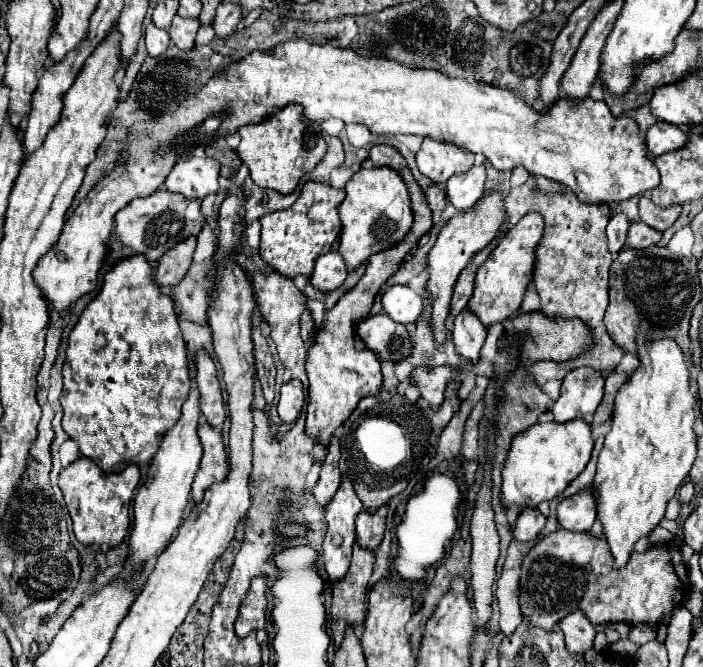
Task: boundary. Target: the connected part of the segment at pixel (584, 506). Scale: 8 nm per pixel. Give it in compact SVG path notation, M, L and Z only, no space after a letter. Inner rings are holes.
M583 488L575 496L563 500L557 508L559 524L569 532L589 532L597 520L597 502L595 490Z

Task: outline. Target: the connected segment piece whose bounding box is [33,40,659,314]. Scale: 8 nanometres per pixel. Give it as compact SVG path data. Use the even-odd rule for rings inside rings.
M289 40L289 42L281 44L281 46L277 46L273 52L253 52L253 54L245 56L239 64L233 64L223 76L211 78L201 90L197 90L195 94L187 96L187 100L183 100L183 102L177 106L177 110L167 110L167 112L165 112L163 116L159 116L155 122L143 122L143 124L135 124L135 126L131 128L131 138L129 138L129 142L127 142L127 148L121 152L121 162L123 162L123 164L117 164L109 174L105 174L105 178L103 178L101 182L95 184L95 188L87 194L87 198L73 210L73 214L71 214L69 220L65 222L63 232L61 232L61 236L59 236L55 248L49 250L49 252L41 258L41 262L37 264L37 268L35 268L35 272L33 272L33 278L35 278L35 284L41 288L43 296L45 296L45 298L53 304L53 308L61 314L61 312L67 312L67 310L71 308L71 304L75 304L79 298L83 298L85 294L89 294L89 292L95 290L95 286L97 286L97 276L99 276L99 268L101 268L101 262L103 262L103 258L105 258L105 254L107 254L107 242L109 242L111 230L113 230L113 216L115 216L125 204L129 204L133 198L149 196L151 192L155 192L155 190L163 184L163 180L167 178L167 174L169 174L169 170L173 168L173 164L175 164L181 156L187 156L187 154L179 154L179 152L191 152L191 150L195 150L197 146L205 148L205 146L209 146L209 144L215 140L217 132L219 132L219 136L227 136L227 134L235 132L237 128L241 128L241 126L245 126L245 124L251 124L251 122L257 122L257 120L263 120L263 118L271 116L273 112L277 112L279 108L283 108L283 106L289 104L289 102L301 104L301 106L305 108L303 114L305 114L305 118L309 118L309 120L339 118L339 120L343 120L345 124L353 124L353 122L355 122L355 124L363 124L363 126L367 126L373 134L415 134L415 136L431 136L431 138L441 140L441 142L451 142L451 144L455 144L455 146L459 146L459 148L465 148L465 150L469 150L469 152L473 152L473 154L483 154L483 156L493 164L493 168L497 168L497 170L513 170L515 166L525 166L531 174L539 174L539 176L545 176L545 178L551 178L551 180L555 180L555 182L565 184L567 188L571 188L571 190L577 194L577 198L579 198L581 202L587 202L587 204L589 204L589 202L617 204L617 202L629 200L631 196L643 194L643 192L647 192L647 190L659 186L659 172L657 172L653 160L647 158L647 146L643 144L643 136L641 136L641 132L639 132L637 122L631 120L631 118L627 118L627 116L613 118L613 114L609 112L609 108L607 108L607 104L605 104L603 100L597 102L597 100L593 100L593 98L585 98L585 100L581 100L581 102L575 104L575 102L571 102L571 98L559 98L559 100L555 100L545 112L537 112L521 94L517 94L517 92L513 92L513 90L507 90L507 88L497 88L495 84L467 82L465 78L449 78L449 76L445 76L445 74L441 74L441 72L437 72L437 70L409 68L409 66L403 66L403 64L399 64L399 62L393 62L393 60L387 60L387 58L379 58L379 56L359 56L359 54L357 54L355 50L351 50L351 48L315 46L315 44L309 44L307 40ZM181 134L191 134L191 136L183 136L181 140L177 140L179 152L167 150L165 156L159 156L159 154L157 154L157 150L155 150L157 146L171 148L173 142L175 142L175 138L181 136Z

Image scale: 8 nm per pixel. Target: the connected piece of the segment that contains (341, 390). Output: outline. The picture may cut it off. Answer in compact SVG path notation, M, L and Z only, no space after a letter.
M373 146L369 152L369 160L373 162L373 166L391 166L393 170L397 170L401 174L401 178L405 180L409 192L411 192L411 204L413 204L413 212L415 212L415 224L411 230L411 236L407 236L407 240L403 240L403 244L397 244L393 250L389 248L389 252L377 252L375 256L371 256L367 270L363 274L363 278L357 282L357 286L353 290L349 290L343 298L339 298L339 302L327 310L325 322L315 338L315 344L309 348L309 358L307 358L307 374L309 374L309 408L307 408L307 436L311 436L315 442L319 442L321 446L329 446L335 430L339 426L343 426L343 422L353 414L355 406L359 404L361 398L365 396L373 396L379 394L383 390L383 374L381 374L381 362L377 358L377 354L373 354L371 350L363 350L357 352L353 338L355 338L355 322L363 320L369 316L373 300L379 292L379 288L385 284L385 280L395 274L405 258L405 254L419 242L419 238L423 234L429 232L431 228L431 210L425 198L425 192L421 190L421 186L417 184L417 180L413 178L405 158L399 154L397 148L393 146Z

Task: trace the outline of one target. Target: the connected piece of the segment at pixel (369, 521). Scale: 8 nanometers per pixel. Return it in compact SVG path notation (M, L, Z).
M387 506L379 508L379 512L369 514L369 512L361 512L355 520L357 524L357 542L359 546L367 548L367 550L377 550L383 534L385 534L385 516L387 516Z

